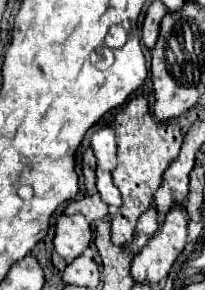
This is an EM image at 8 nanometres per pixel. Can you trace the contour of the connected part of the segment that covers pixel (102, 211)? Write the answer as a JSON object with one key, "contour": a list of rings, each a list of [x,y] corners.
{"contour":[[[86,196],[84,200],[80,200],[80,208],[76,204],[76,210],[86,214],[88,218],[104,218],[108,214],[108,206],[102,204],[98,196]]]}

